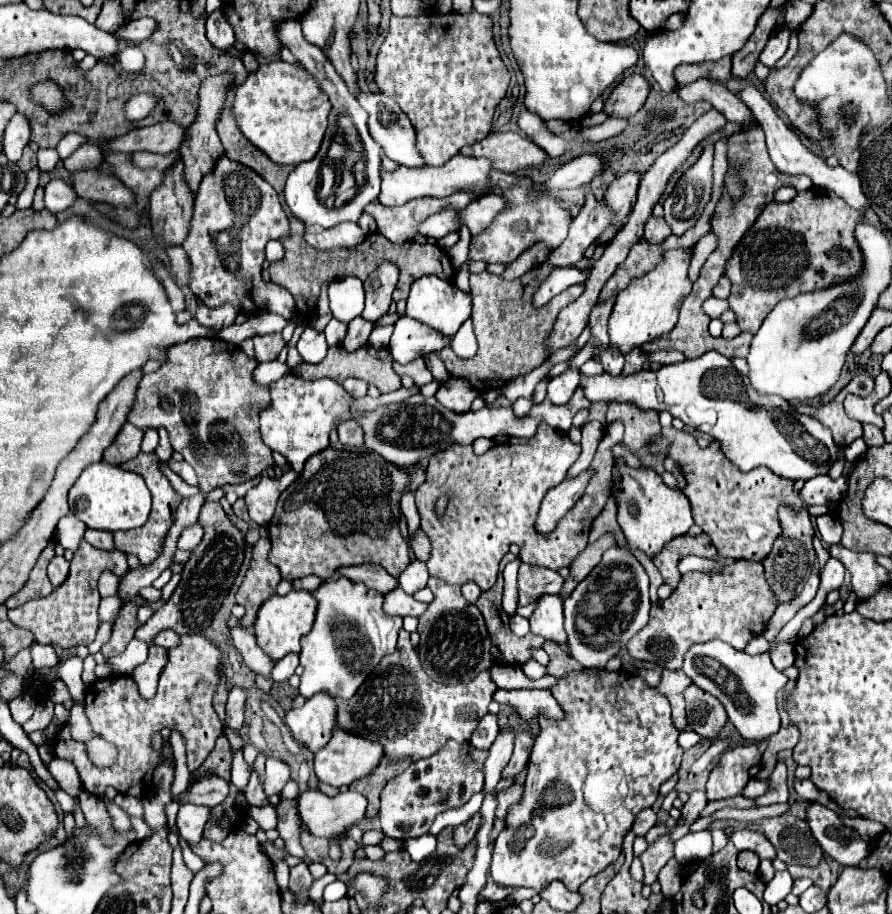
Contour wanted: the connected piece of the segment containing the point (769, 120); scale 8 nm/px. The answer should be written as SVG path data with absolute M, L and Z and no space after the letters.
M746 85L738 93L738 97L746 103L746 107L754 113L758 125L764 129L764 133L766 133L766 147L768 147L770 159L776 165L776 169L780 169L786 175L808 175L814 181L814 185L824 187L824 189L832 189L840 199L844 199L854 209L860 209L862 211L862 209L868 207L868 201L866 201L866 197L862 193L862 187L860 187L860 177L856 173L850 173L850 171L842 169L842 167L828 167L820 157L816 157L812 151L808 151L800 143L800 139L786 127L786 123L776 115L776 111L770 105L770 101L766 101L762 97L762 93L756 91L756 87Z

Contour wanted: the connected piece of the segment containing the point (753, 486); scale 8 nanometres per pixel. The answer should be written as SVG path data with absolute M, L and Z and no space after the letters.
M670 427L662 429L660 437L656 437L648 447L652 453L666 453L684 465L684 477L688 481L684 493L692 503L694 521L710 537L718 549L718 555L724 559L762 561L770 553L774 539L780 535L778 505L790 501L794 501L790 505L800 505L800 495L794 491L794 481L764 467L742 473L728 461L718 441L712 441L702 449L690 433Z

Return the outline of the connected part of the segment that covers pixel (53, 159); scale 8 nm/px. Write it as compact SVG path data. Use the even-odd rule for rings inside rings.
M56 149L38 151L38 167L40 167L40 171L52 171L58 161L60 161L60 157L58 157ZM40 155L42 155L42 157L40 157Z

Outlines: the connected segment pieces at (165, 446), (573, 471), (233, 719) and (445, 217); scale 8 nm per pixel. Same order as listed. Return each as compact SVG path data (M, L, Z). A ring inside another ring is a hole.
M159 427L159 444L155 449L156 455L163 462L167 462L172 457L173 449L169 443L169 435L164 427Z
M590 421L582 427L582 453L580 453L578 461L568 470L568 477L576 477L580 471L590 467L594 453L596 453L596 447L602 437L604 437L604 427L600 421Z
M234 687L228 695L226 705L226 725L234 731L238 731L244 725L244 707L246 707L246 689Z
M444 209L444 211L428 217L420 225L420 233L426 237L434 237L434 239L442 239L444 235L448 235L452 231L460 231L460 219L458 219L456 209Z

